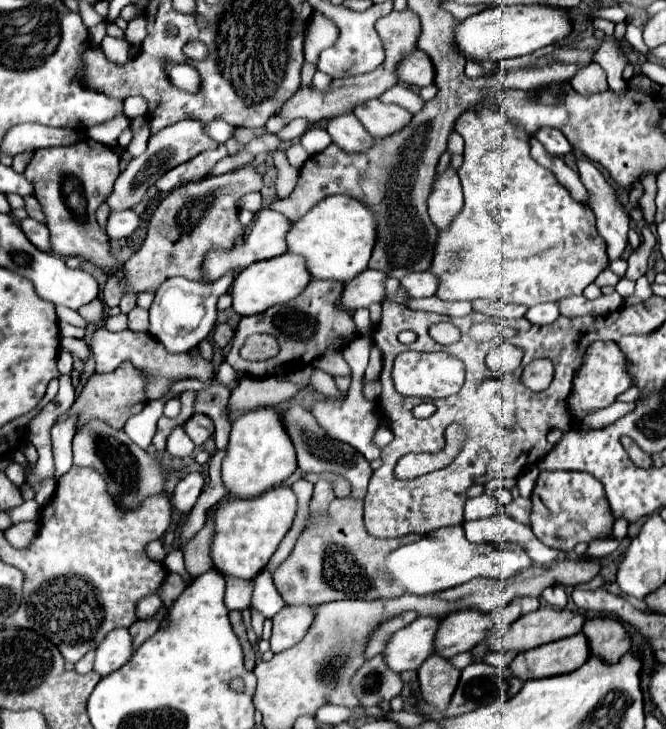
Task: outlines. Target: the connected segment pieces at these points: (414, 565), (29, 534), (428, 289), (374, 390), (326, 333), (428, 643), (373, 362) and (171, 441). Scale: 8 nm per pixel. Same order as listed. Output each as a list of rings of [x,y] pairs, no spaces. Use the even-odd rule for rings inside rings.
[[[447,526],[447,528],[439,528],[435,532],[425,534],[421,540],[411,542],[411,544],[403,544],[397,550],[393,550],[387,558],[385,558],[385,570],[391,574],[391,578],[401,584],[409,594],[435,594],[441,590],[449,590],[453,586],[465,584],[471,578],[511,578],[515,572],[529,568],[531,560],[525,554],[525,550],[517,544],[471,544],[465,540],[465,532],[463,526]]]
[[[19,522],[13,524],[5,530],[5,538],[13,544],[13,546],[27,546],[37,534],[37,524],[35,522]]]
[[[425,270],[425,272],[409,272],[407,276],[403,276],[401,280],[401,286],[407,290],[407,294],[411,298],[427,298],[427,296],[433,296],[435,290],[437,290],[437,278]]]
[[[377,380],[377,382],[363,382],[363,394],[365,398],[370,401],[374,401],[379,397],[381,393],[381,382]]]
[[[311,280],[309,286],[295,300],[289,300],[287,304],[281,304],[281,306],[273,306],[273,308],[265,310],[263,314],[241,318],[241,322],[239,322],[239,326],[235,330],[235,336],[233,336],[231,350],[229,350],[225,360],[237,372],[243,372],[243,374],[255,376],[255,378],[267,378],[267,376],[287,374],[287,372],[291,372],[295,368],[303,368],[303,366],[311,364],[329,346],[349,344],[357,336],[357,332],[355,332],[355,324],[353,324],[353,318],[349,316],[349,312],[339,308],[339,306],[335,306],[339,296],[341,296],[341,292],[343,292],[341,282]],[[257,332],[277,336],[277,340],[281,344],[281,350],[279,350],[279,354],[275,358],[269,358],[265,362],[243,362],[243,358],[239,356],[239,348],[243,346],[247,336],[257,334]]]
[[[419,616],[409,626],[397,630],[385,644],[381,656],[389,668],[397,674],[405,670],[417,670],[419,664],[431,656],[433,636],[439,626],[437,618]]]
[[[373,346],[371,350],[371,358],[369,358],[369,366],[365,370],[365,378],[368,381],[377,380],[381,373],[381,352],[377,346]]]
[[[177,426],[171,436],[167,438],[167,452],[177,456],[177,458],[183,458],[183,456],[189,456],[193,452],[195,444],[191,442],[191,438],[185,434],[185,430],[181,426]]]

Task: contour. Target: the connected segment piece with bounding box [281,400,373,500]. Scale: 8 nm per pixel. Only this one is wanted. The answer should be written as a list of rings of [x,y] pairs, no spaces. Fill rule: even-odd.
[[[295,400],[287,402],[285,410],[281,412],[281,422],[285,426],[285,432],[289,434],[293,446],[295,446],[295,452],[297,452],[297,466],[303,470],[303,472],[315,472],[315,474],[321,474],[321,472],[333,472],[337,476],[343,476],[349,484],[351,484],[351,494],[349,498],[359,498],[363,500],[365,494],[367,494],[367,484],[371,480],[371,466],[369,462],[365,460],[365,456],[361,452],[355,452],[355,448],[351,448],[349,444],[343,444],[343,442],[337,442],[337,440],[331,440],[317,424],[315,416],[303,408],[301,404],[297,404]]]

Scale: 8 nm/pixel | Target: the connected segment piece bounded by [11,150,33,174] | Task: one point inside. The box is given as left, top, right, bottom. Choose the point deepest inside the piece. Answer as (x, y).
(20, 162)

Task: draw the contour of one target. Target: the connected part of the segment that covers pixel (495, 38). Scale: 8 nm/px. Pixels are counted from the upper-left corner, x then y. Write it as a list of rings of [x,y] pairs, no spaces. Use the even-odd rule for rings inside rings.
[[[497,6],[473,14],[455,26],[455,46],[463,52],[465,60],[509,60],[525,54],[533,54],[539,48],[561,42],[571,32],[571,22],[567,10],[557,6]]]

